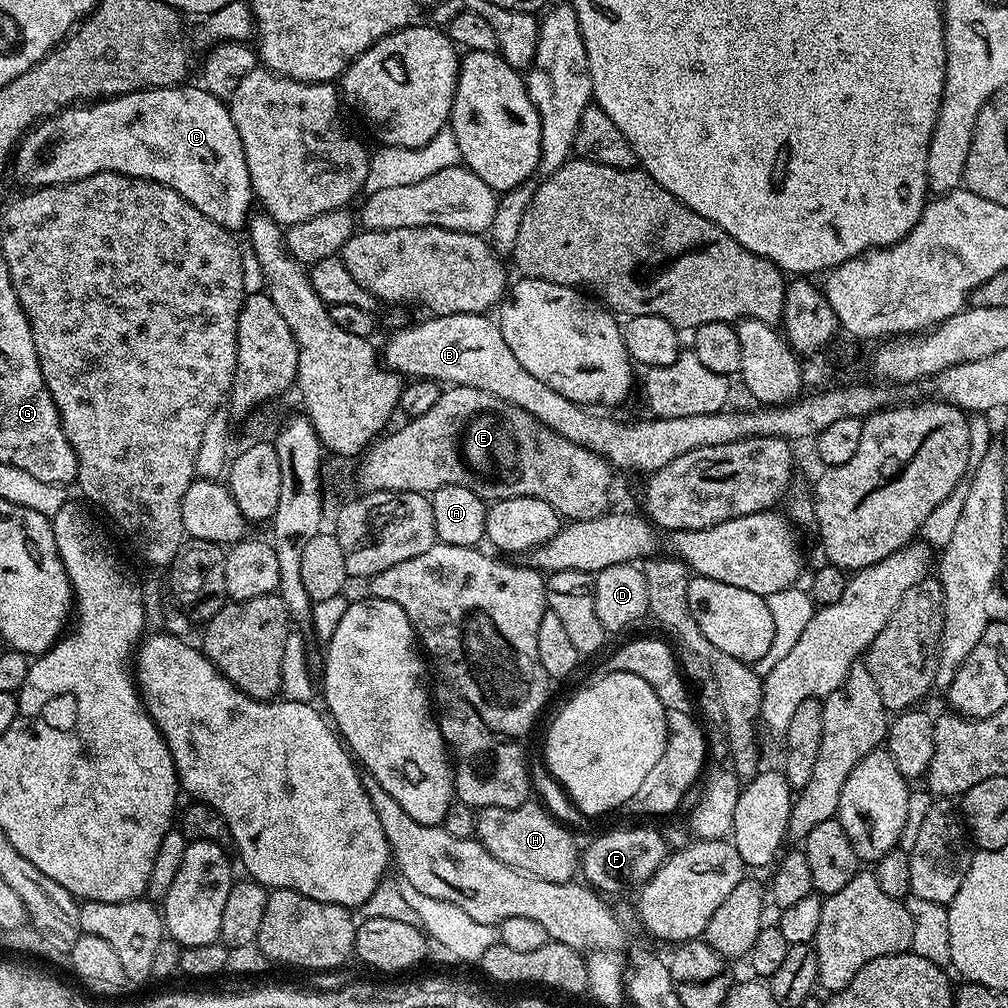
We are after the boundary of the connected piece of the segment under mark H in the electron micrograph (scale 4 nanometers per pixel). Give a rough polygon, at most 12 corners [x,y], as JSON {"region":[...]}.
{"region":[[536,802],[476,812],[498,862],[546,882],[577,879],[571,832]]}

